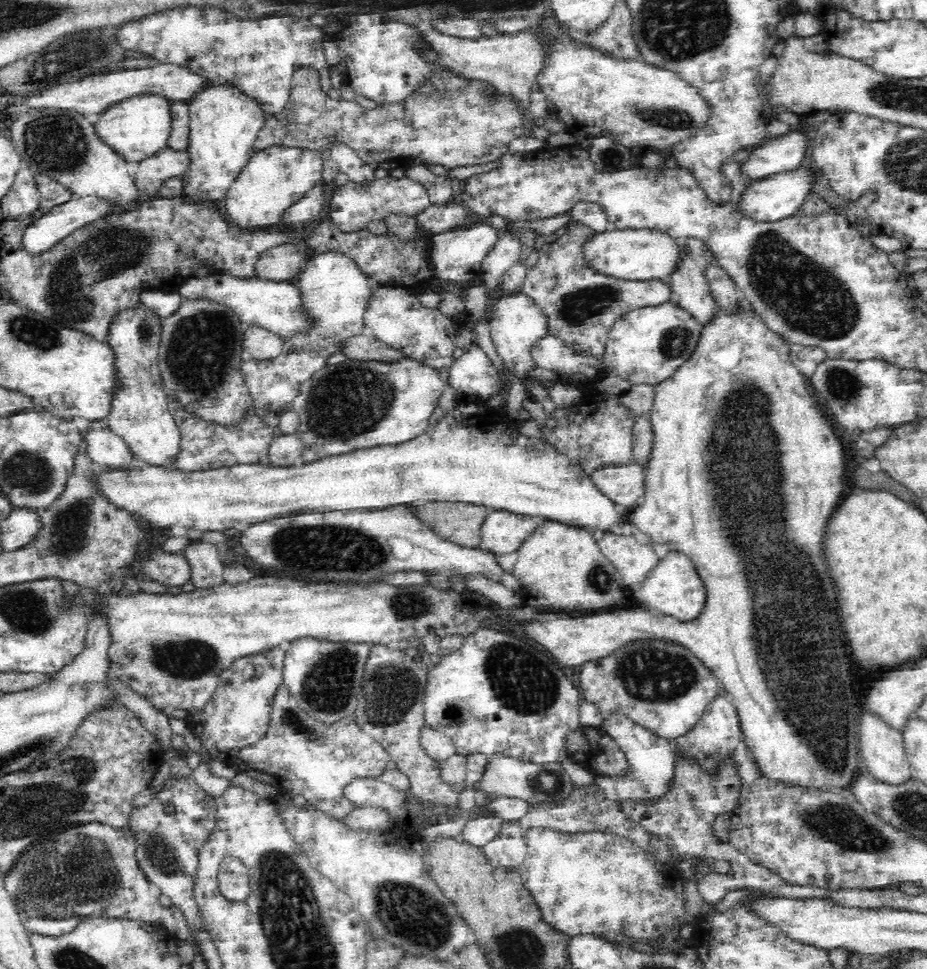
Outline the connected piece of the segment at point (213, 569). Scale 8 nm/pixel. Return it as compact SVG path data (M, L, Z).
M192 543L184 550L184 555L191 568L190 579L196 588L202 588L206 584L220 584L224 581L222 570L226 564L225 561L220 560L214 545Z

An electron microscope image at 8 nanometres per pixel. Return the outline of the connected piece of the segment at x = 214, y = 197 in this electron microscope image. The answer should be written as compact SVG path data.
M206 80L187 101L190 115L190 168L181 176L183 193L206 201L223 203L235 176L253 154L251 144L264 124L264 109L232 80Z

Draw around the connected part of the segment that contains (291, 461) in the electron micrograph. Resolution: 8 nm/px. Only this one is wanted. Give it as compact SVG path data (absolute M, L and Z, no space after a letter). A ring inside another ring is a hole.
M277 432L268 444L267 456L272 465L303 465L304 462L300 458L304 449L305 444L297 433Z

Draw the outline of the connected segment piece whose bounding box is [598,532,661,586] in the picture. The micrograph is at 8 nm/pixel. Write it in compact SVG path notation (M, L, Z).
M606 532L603 538L598 541L598 544L604 556L607 556L608 560L614 563L615 577L620 584L639 585L646 580L650 571L654 570L661 561L651 546L638 543L634 535L618 536L618 534Z

